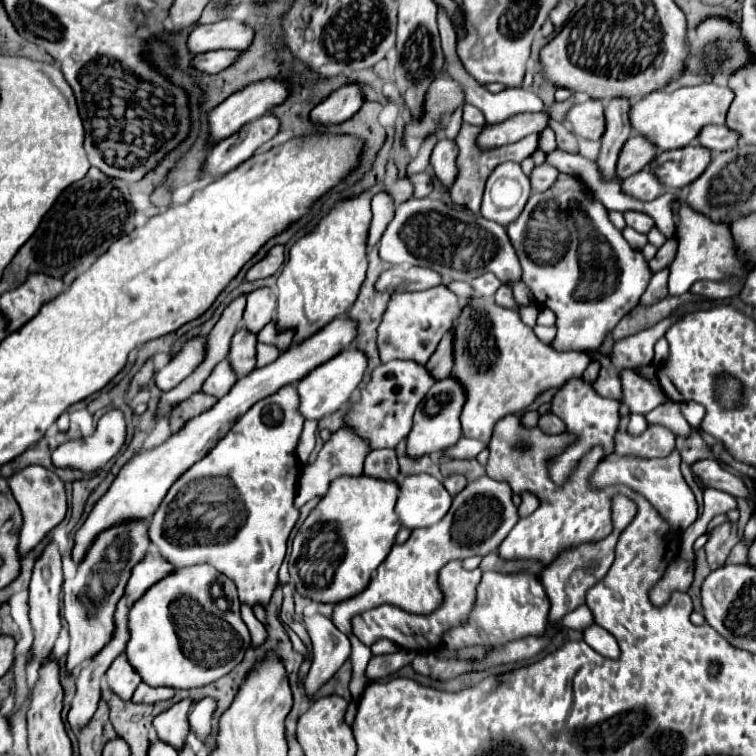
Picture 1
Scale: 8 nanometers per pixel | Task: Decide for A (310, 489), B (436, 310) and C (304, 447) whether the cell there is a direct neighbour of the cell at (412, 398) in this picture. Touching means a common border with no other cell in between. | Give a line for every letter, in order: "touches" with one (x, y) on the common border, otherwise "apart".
A: touches (358, 435)
B: touches (404, 360)
C: apart

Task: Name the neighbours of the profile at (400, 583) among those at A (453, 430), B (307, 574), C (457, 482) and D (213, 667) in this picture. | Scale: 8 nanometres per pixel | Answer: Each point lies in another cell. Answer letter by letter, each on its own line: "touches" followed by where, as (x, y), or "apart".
A: apart
B: touches (369, 580)
C: touches (461, 490)
D: apart

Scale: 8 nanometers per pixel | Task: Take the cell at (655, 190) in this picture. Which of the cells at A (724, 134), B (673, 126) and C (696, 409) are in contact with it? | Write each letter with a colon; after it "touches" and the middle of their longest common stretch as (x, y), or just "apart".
A: apart
B: apart
C: apart

